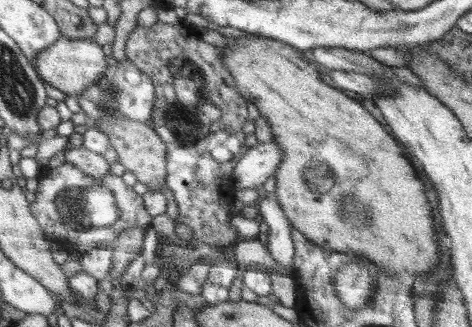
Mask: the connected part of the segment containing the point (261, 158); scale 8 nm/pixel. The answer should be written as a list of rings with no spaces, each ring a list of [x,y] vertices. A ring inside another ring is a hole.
[[[274,139],[246,148],[244,156],[233,169],[233,179],[237,190],[263,185],[270,176],[275,174],[283,156],[283,150]]]

